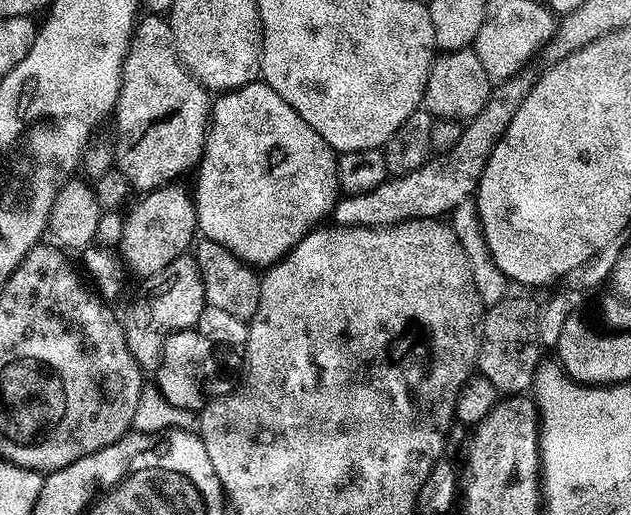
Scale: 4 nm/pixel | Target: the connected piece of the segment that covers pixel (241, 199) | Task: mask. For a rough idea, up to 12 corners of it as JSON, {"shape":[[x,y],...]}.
{"shape":[[263,80],[211,103],[196,225],[267,268],[333,213],[333,150]]}

